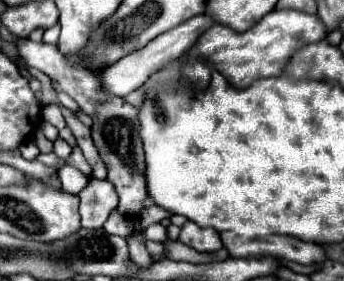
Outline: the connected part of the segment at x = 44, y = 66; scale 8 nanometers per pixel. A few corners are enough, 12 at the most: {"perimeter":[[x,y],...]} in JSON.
{"perimeter":[[23,40],[31,68],[59,82],[93,118],[93,142],[119,194],[139,214],[145,194],[137,108],[105,92],[57,46]]}

